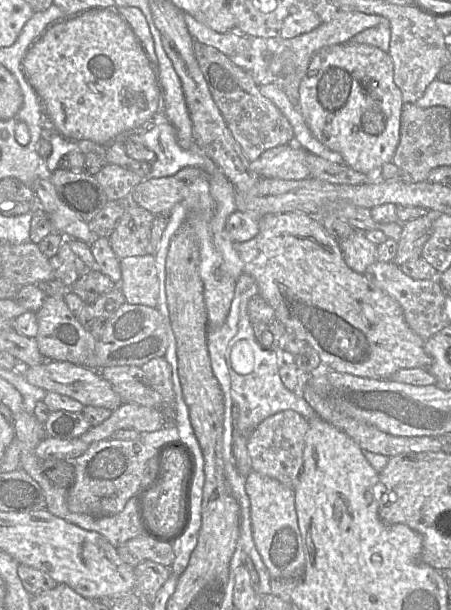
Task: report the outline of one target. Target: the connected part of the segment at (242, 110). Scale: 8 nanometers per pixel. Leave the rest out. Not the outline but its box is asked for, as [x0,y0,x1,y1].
[194,41,295,160]

